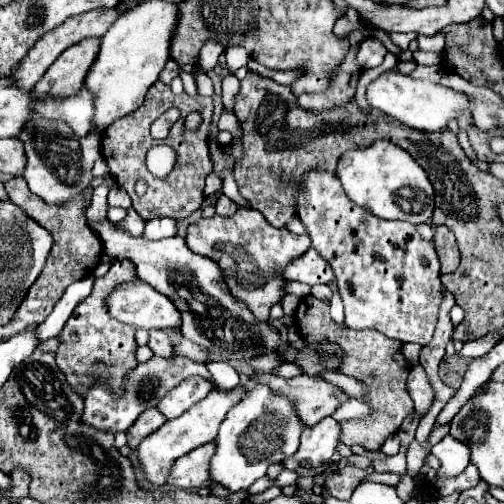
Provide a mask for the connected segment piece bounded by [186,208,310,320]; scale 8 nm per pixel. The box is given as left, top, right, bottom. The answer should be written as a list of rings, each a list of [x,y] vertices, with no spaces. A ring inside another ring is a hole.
[[[238,208],[234,216],[216,214],[212,218],[200,218],[196,224],[190,224],[186,244],[190,244],[192,252],[216,260],[224,270],[228,284],[230,276],[234,276],[236,290],[242,292],[234,296],[244,300],[258,320],[268,320],[270,308],[282,298],[282,294],[272,294],[280,286],[280,272],[288,262],[302,256],[310,248],[310,238],[274,228],[258,210]]]

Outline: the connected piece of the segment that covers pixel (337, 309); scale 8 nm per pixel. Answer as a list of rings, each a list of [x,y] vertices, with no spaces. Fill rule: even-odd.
[[[334,290],[334,296],[330,300],[330,316],[338,324],[344,324],[344,308],[342,308],[342,300],[340,300],[340,292],[338,290]]]

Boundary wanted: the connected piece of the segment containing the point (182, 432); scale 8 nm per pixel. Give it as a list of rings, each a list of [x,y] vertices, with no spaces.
[[[212,390],[200,404],[194,404],[188,412],[184,412],[184,416],[178,416],[176,420],[168,420],[162,428],[158,428],[156,432],[152,432],[152,436],[144,438],[138,446],[138,458],[140,458],[140,468],[146,474],[146,480],[162,486],[168,478],[168,472],[172,468],[172,464],[180,458],[186,456],[188,452],[192,452],[194,448],[214,442],[218,436],[218,428],[220,422],[224,420],[226,412],[238,404],[242,400],[242,390],[228,390],[228,392],[220,392],[220,390]]]

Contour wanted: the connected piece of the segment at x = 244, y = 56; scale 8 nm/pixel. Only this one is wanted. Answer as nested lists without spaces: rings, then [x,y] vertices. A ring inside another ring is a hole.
[[[240,46],[228,48],[224,54],[226,54],[226,62],[228,62],[228,70],[230,70],[230,72],[240,70],[240,68],[246,66],[246,62],[248,62],[248,52],[246,52],[244,48],[240,48]]]

